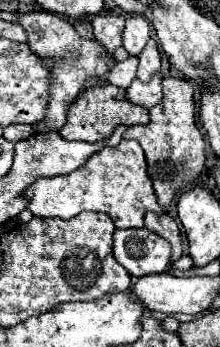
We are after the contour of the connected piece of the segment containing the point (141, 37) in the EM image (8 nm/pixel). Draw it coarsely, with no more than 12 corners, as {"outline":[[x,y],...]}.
{"outline":[[129,17],[123,47],[139,55],[149,41],[145,17]]}

